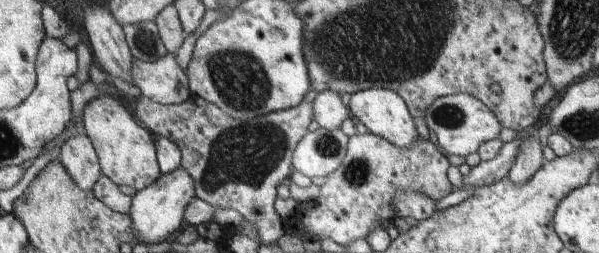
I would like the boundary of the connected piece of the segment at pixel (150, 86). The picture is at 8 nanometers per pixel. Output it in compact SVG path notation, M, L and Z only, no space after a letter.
M173 53L149 62L134 59L131 70L131 78L145 99L161 105L179 105L191 98L186 73Z

